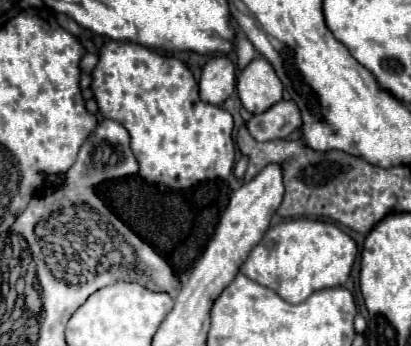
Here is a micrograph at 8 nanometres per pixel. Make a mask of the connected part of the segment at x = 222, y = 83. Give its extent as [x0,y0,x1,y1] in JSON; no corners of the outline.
[199,54,237,104]

